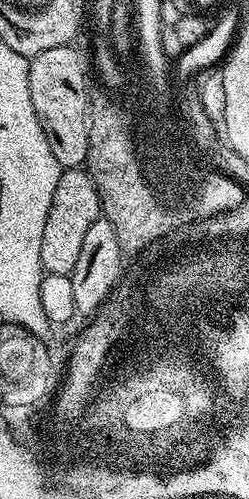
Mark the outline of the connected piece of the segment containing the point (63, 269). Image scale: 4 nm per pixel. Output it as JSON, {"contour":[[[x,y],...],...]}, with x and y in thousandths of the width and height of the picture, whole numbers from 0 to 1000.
{"contour":[[[261,337],[221,369],[221,393],[189,425],[189,449],[173,457],[173,499],[157,503],[165,539],[181,549],[289,551],[317,503],[365,449],[382,449],[402,417],[398,385],[369,369],[369,353],[341,337]]]}

